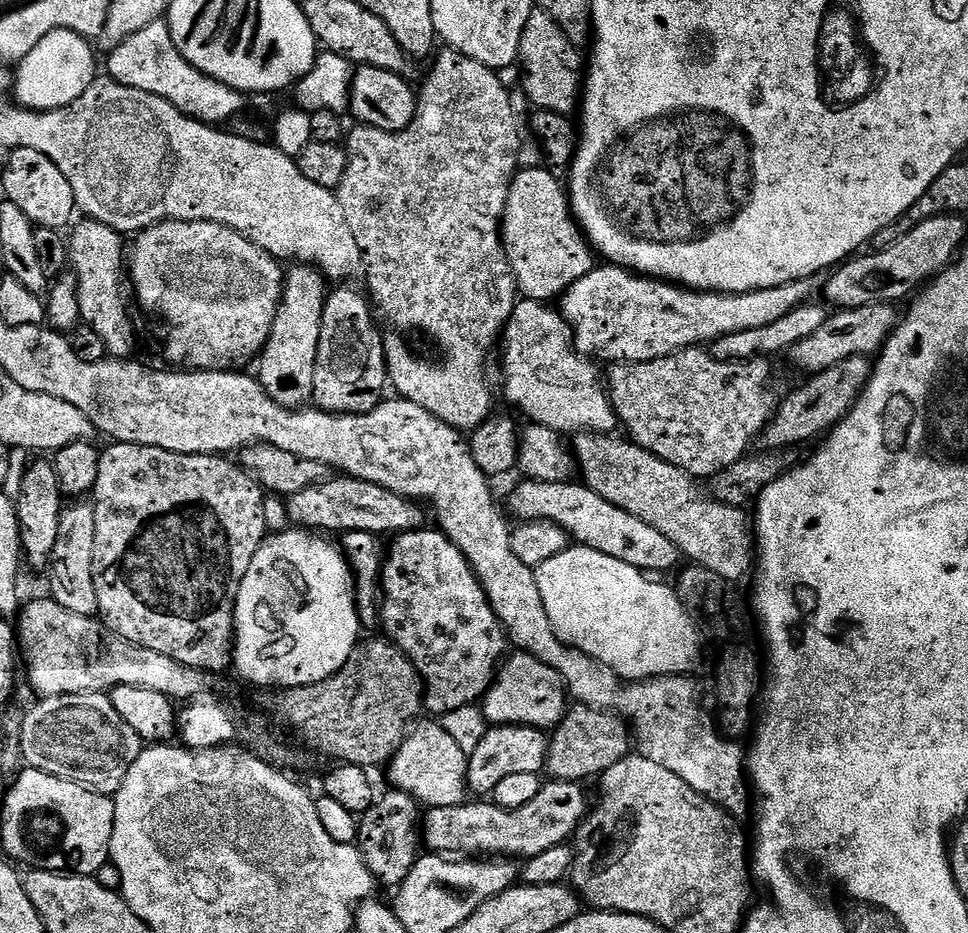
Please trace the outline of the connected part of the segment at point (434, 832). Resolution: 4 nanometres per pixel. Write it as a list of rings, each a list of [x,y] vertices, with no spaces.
[[[549,779],[541,783],[538,794],[526,802],[526,806],[501,808],[495,802],[471,804],[465,802],[454,806],[428,808],[422,816],[422,844],[432,854],[459,854],[464,858],[527,858],[537,856],[554,846],[571,841],[576,829],[590,811],[585,785],[574,780]]]

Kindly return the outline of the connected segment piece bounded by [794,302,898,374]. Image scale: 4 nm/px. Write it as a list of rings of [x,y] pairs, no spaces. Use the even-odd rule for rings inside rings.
[[[879,302],[833,311],[828,319],[822,322],[822,326],[818,326],[818,330],[814,330],[794,345],[796,364],[800,368],[805,368],[808,374],[815,374],[824,372],[836,364],[842,364],[851,356],[879,353],[897,323],[898,312],[890,305]]]

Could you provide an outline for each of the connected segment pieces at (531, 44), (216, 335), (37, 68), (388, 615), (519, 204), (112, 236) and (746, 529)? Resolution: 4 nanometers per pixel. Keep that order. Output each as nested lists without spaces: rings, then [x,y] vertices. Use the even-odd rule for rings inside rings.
[[[534,8],[527,19],[519,43],[519,61],[525,74],[522,86],[537,109],[573,115],[580,104],[584,81],[584,61],[577,45],[569,42],[565,32],[545,11]]]
[[[171,218],[151,223],[138,239],[140,252],[130,256],[130,280],[144,295],[145,310],[164,315],[164,352],[170,359],[197,360],[201,369],[208,370],[213,366],[240,366],[251,356],[259,357],[272,333],[286,275],[265,245],[239,228],[205,218]]]
[[[69,28],[54,30],[50,34],[46,34],[46,38],[42,38],[42,42],[38,42],[38,46],[34,46],[34,50],[30,50],[30,54],[26,54],[26,58],[19,61],[17,68],[20,69],[15,69],[15,103],[39,112],[49,112],[55,108],[70,106],[70,102],[74,102],[74,98],[82,98],[82,94],[86,94],[86,90],[98,79],[96,56],[92,53],[92,48],[88,44],[91,43],[85,37],[79,36]]]
[[[421,526],[404,530],[390,544],[384,561],[384,606],[380,610],[387,639],[397,644],[414,662],[426,685],[429,701],[437,700],[444,710],[475,705],[492,687],[498,665],[505,659],[506,629],[497,618],[488,595],[464,551],[439,530],[427,532]]]
[[[521,167],[513,176],[502,235],[519,291],[525,297],[548,302],[592,271],[594,248],[572,211],[565,181],[559,180],[551,167],[543,167]]]
[[[84,218],[70,236],[70,263],[77,278],[77,296],[80,319],[88,324],[102,338],[105,349],[113,357],[124,358],[136,344],[136,328],[128,313],[128,300],[124,297],[126,284],[125,237],[111,224],[95,218]]]
[[[580,430],[575,433],[574,456],[578,461],[579,471],[584,471],[583,479],[588,487],[603,493],[609,500],[622,505],[628,512],[641,516],[676,544],[681,553],[689,561],[706,566],[715,576],[721,576],[729,582],[737,582],[754,568],[754,524],[743,507],[717,498],[707,487],[704,488],[699,479],[685,468],[647,452],[640,444],[625,438],[623,435],[597,432],[595,430]]]

